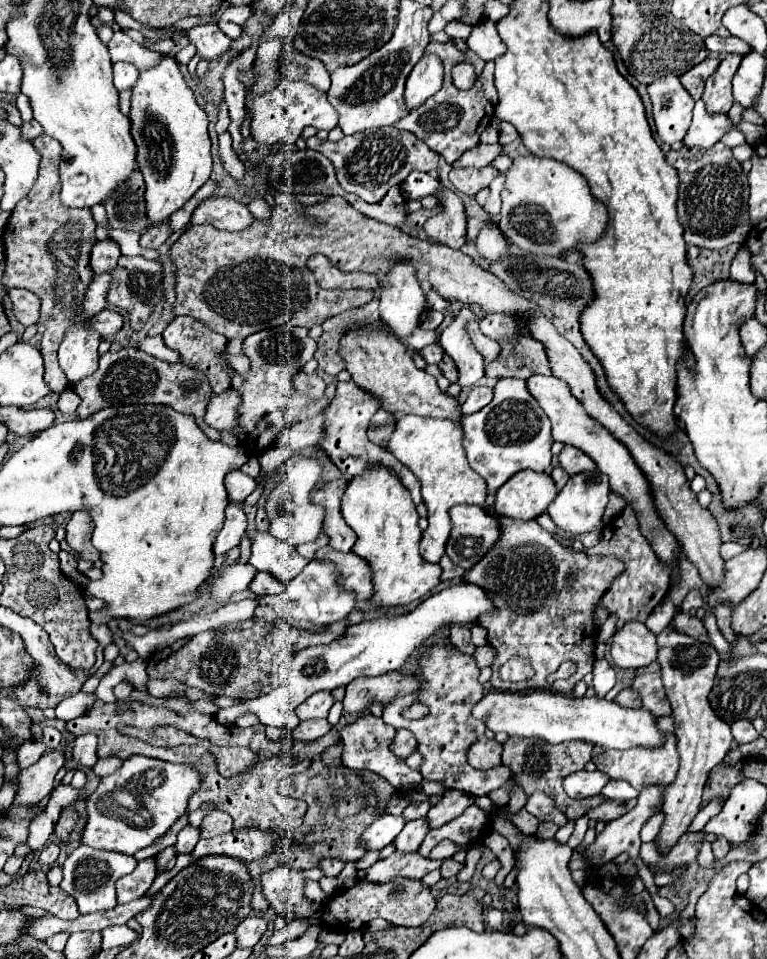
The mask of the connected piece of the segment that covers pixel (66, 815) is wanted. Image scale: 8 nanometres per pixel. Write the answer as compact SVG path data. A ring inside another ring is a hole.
M62 808L58 822L54 824L54 834L62 840L62 842L70 842L70 834L78 822L80 814L76 812L76 808Z

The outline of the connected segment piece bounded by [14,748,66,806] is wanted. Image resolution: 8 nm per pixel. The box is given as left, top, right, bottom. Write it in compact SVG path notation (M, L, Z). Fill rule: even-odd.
M66 748L42 754L42 758L30 768L20 772L20 790L14 798L16 806L32 806L38 804L44 796L48 796L54 788L54 778L58 770L66 762Z

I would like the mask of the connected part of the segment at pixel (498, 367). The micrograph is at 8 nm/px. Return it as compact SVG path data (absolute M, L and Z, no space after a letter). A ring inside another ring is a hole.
M518 338L502 344L502 356L485 367L485 375L476 386L494 388L498 378L528 378L530 374L550 376L550 362L542 342L534 338Z

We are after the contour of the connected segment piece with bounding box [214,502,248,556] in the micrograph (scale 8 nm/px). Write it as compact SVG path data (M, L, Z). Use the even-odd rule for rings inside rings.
M228 504L226 506L226 520L224 526L220 530L220 534L216 536L214 542L214 556L224 556L228 554L234 546L240 544L240 538L246 530L246 514L242 512L242 508L238 504Z

